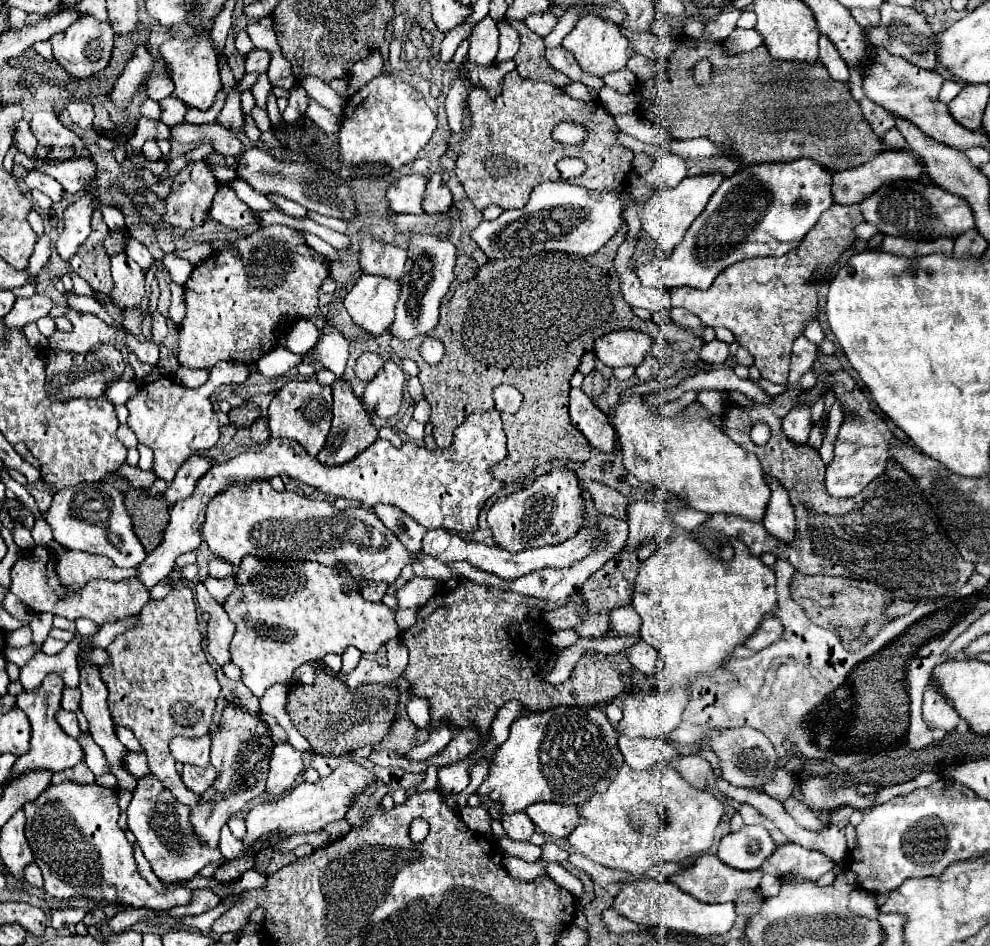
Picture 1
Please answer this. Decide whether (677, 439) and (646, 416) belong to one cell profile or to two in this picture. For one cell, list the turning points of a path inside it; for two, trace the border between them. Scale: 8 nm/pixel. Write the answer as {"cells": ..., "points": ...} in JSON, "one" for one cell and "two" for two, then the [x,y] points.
{"cells":"one","points":[[659,431]]}

